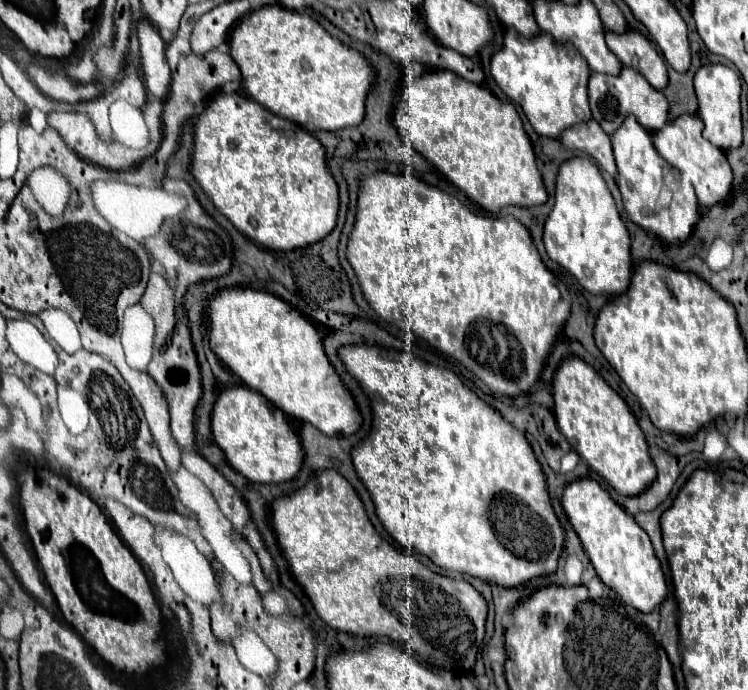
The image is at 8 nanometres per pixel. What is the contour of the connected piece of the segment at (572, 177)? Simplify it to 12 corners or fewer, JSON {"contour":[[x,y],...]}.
{"contour":[[588,158],[560,164],[548,256],[584,290],[628,290],[630,236]]}

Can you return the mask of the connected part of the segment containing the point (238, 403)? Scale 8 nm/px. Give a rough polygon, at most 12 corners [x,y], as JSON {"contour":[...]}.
{"contour":[[224,388],[214,442],[252,482],[292,480],[302,446],[262,394]]}

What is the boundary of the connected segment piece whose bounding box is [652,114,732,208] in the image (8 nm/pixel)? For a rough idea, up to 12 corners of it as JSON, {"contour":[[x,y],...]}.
{"contour":[[698,116],[652,132],[658,154],[694,186],[700,206],[730,194],[732,170]]}

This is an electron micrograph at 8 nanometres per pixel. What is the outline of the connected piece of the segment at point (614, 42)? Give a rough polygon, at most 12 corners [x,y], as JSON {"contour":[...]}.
{"contour":[[606,30],[622,66],[656,90],[668,84],[666,64],[644,34]]}

